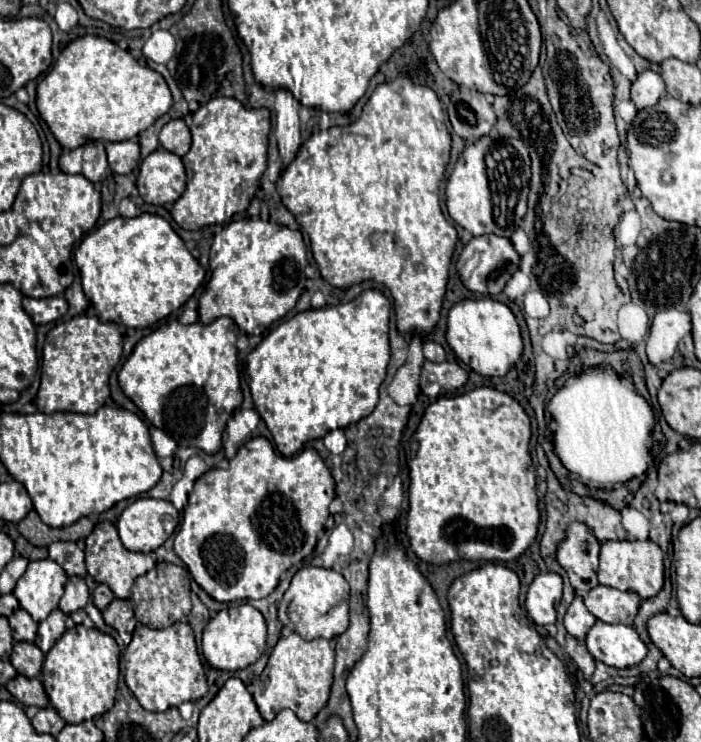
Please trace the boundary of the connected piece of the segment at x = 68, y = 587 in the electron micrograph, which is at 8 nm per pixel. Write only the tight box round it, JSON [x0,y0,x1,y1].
[59,576,89,614]

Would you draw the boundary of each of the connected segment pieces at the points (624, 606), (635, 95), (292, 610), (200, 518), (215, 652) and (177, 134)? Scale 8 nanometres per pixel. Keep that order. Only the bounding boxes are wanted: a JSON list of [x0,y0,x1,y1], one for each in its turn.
[[583,586,641,624],[631,70,665,110],[279,566,349,640],[173,436,335,602],[201,604,267,672],[159,120,191,156]]

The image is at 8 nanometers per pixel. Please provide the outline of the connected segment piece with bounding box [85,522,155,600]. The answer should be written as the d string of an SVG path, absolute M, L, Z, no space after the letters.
M99 522L95 526L95 530L87 536L85 562L87 562L87 572L95 578L95 582L109 586L111 592L121 600L127 600L131 596L131 586L133 586L135 578L143 576L145 572L149 572L155 566L153 556L141 554L141 552L129 552L127 548L123 548L123 544L117 536L117 530L111 522Z

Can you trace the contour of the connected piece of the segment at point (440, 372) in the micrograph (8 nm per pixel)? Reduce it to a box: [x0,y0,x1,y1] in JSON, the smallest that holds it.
[421,362,469,396]

